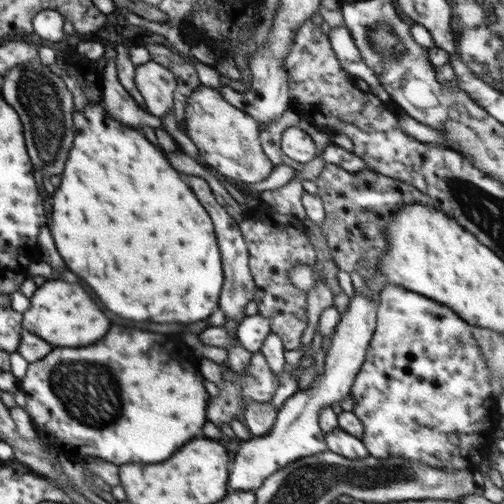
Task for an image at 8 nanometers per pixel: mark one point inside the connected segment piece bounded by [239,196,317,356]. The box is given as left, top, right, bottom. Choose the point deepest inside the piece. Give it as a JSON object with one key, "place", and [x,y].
{"place":[277,243]}

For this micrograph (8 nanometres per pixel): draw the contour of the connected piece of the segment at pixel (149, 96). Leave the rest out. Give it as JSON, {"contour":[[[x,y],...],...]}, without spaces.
{"contour":[[[154,61],[136,65],[134,70],[136,89],[144,98],[146,111],[159,118],[174,112],[174,90],[176,81],[167,68]]]}

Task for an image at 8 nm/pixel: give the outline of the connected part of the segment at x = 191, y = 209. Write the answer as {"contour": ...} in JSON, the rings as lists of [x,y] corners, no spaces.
{"contour":[[[102,92],[101,99],[97,100],[93,103],[88,103],[81,111],[73,113],[73,125],[75,128],[75,137],[73,138],[73,145],[71,146],[68,162],[66,162],[66,170],[62,172],[62,184],[60,184],[60,188],[58,188],[58,192],[56,192],[56,196],[54,196],[54,218],[52,218],[52,236],[54,236],[54,242],[56,242],[56,248],[58,248],[58,252],[62,254],[62,258],[64,258],[64,262],[66,262],[66,266],[68,266],[68,270],[72,270],[72,272],[76,272],[76,274],[80,274],[82,276],[82,280],[96,292],[96,296],[104,302],[104,306],[110,310],[110,312],[114,312],[114,314],[118,314],[120,318],[124,318],[124,320],[136,320],[136,322],[182,322],[182,324],[190,324],[190,322],[198,322],[198,320],[208,319],[210,314],[212,314],[216,309],[219,308],[219,294],[221,293],[221,288],[224,282],[224,272],[222,267],[222,260],[220,251],[218,250],[219,246],[216,239],[216,234],[214,231],[214,223],[208,212],[204,208],[202,208],[202,204],[198,202],[198,198],[194,195],[194,192],[186,186],[186,182],[178,176],[178,172],[174,170],[172,164],[166,159],[166,156],[160,151],[159,146],[155,146],[148,140],[148,138],[144,135],[144,133],[135,127],[130,127],[120,123],[120,121],[112,119],[112,117],[106,114],[104,111],[104,105],[102,102]]]}

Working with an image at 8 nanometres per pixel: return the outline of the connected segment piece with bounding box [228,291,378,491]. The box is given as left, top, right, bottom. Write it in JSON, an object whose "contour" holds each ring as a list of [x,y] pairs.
{"contour":[[[355,291],[350,296],[348,312],[341,315],[340,322],[330,336],[331,347],[325,357],[324,371],[318,379],[305,390],[294,393],[281,406],[274,426],[268,434],[253,436],[240,444],[234,463],[230,465],[228,484],[235,491],[255,491],[262,483],[285,466],[298,459],[309,457],[328,451],[325,441],[325,432],[319,425],[319,412],[321,408],[329,406],[336,401],[341,401],[350,394],[354,379],[360,372],[365,361],[366,351],[377,323],[377,307],[372,299],[363,293]]]}

